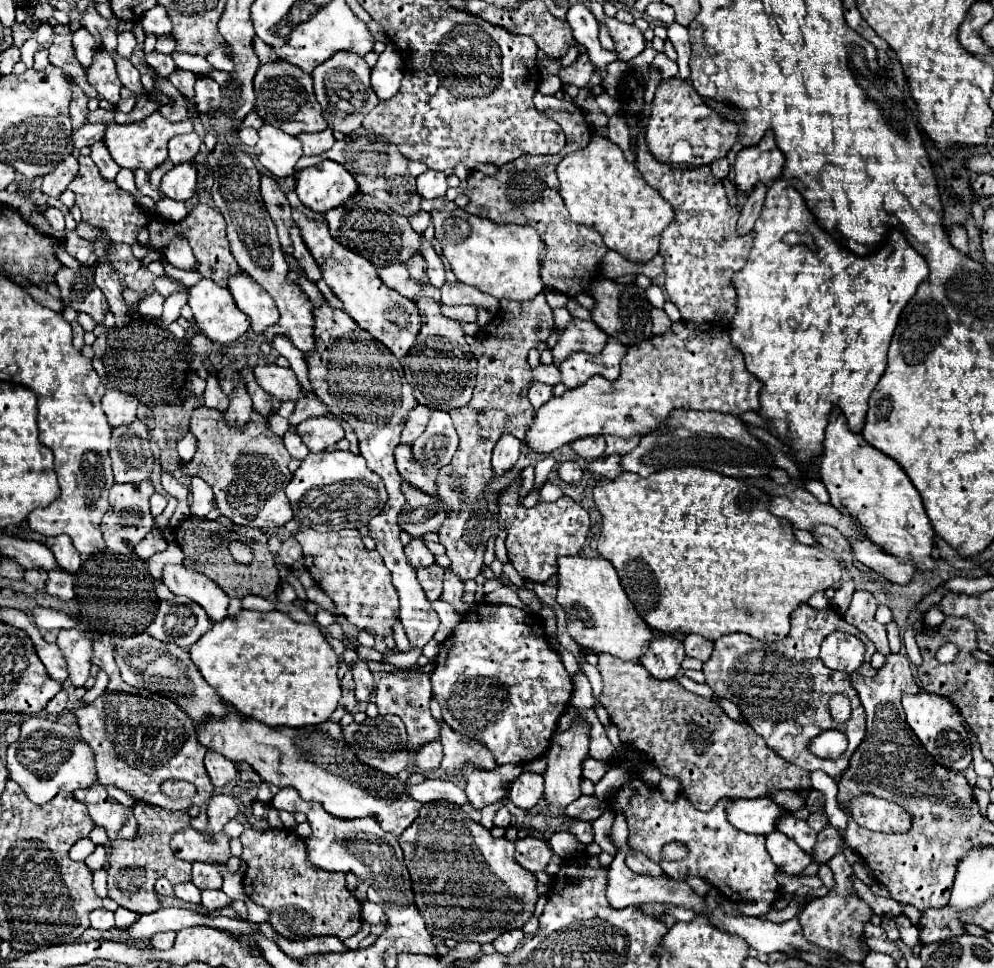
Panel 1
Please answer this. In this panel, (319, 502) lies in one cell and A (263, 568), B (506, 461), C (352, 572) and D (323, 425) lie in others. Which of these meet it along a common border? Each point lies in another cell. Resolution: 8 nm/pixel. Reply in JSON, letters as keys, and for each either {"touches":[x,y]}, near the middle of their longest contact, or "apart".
{"A":"apart","B":"apart","C":{"touches":[329,530]},"D":{"touches":[317,452]}}

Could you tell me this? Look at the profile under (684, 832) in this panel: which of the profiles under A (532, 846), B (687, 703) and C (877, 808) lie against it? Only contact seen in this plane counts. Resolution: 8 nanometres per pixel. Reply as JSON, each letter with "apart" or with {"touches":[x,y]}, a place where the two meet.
{"A":"apart","B":{"touches":[697,808]},"C":"apart"}

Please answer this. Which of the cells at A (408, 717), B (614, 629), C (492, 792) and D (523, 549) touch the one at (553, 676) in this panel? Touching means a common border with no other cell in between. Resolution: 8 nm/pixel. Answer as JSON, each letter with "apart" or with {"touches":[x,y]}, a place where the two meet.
{"A":{"touches":[431,684]},"B":"apart","C":{"touches":[510,763]},"D":"apart"}

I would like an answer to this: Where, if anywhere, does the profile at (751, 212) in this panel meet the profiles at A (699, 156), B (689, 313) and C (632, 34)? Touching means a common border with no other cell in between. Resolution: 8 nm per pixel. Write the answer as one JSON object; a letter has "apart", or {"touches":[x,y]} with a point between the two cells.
{"A":"apart","B":{"touches":[736,227]},"C":"apart"}

